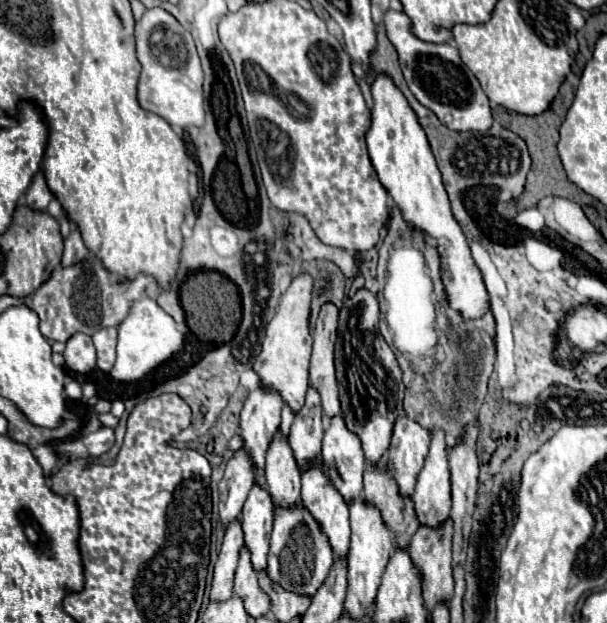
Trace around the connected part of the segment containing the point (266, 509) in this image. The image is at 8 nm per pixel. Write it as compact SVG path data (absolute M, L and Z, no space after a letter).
M254 485L242 509L242 529L246 537L246 547L252 555L252 565L256 571L266 569L266 557L270 549L270 525L274 521L274 505L270 493L264 487Z

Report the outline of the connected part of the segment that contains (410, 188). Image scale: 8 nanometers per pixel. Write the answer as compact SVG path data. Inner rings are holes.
M380 73L374 79L370 93L374 107L370 111L370 129L366 131L366 143L380 183L392 195L394 203L402 209L404 219L410 225L420 227L426 233L426 243L434 245L440 251L442 281L446 285L450 307L462 311L464 317L482 317L488 305L484 279L470 255L468 241L450 211L450 201L442 185L442 177L428 137L420 127L414 109L410 109L404 93L394 85L394 81L390 81L390 77L386 77L386 73Z

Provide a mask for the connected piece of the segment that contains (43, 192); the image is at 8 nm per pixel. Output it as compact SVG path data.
M38 171L28 187L28 191L24 193L24 203L32 209L38 209L38 211L44 211L48 207L52 199L52 191L48 189L48 183L44 179L44 173Z

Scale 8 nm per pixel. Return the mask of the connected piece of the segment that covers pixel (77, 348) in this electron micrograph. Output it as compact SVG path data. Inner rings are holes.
M74 333L66 341L66 351L64 351L66 367L74 371L76 375L88 375L96 369L96 349L92 345L90 335L86 333Z

